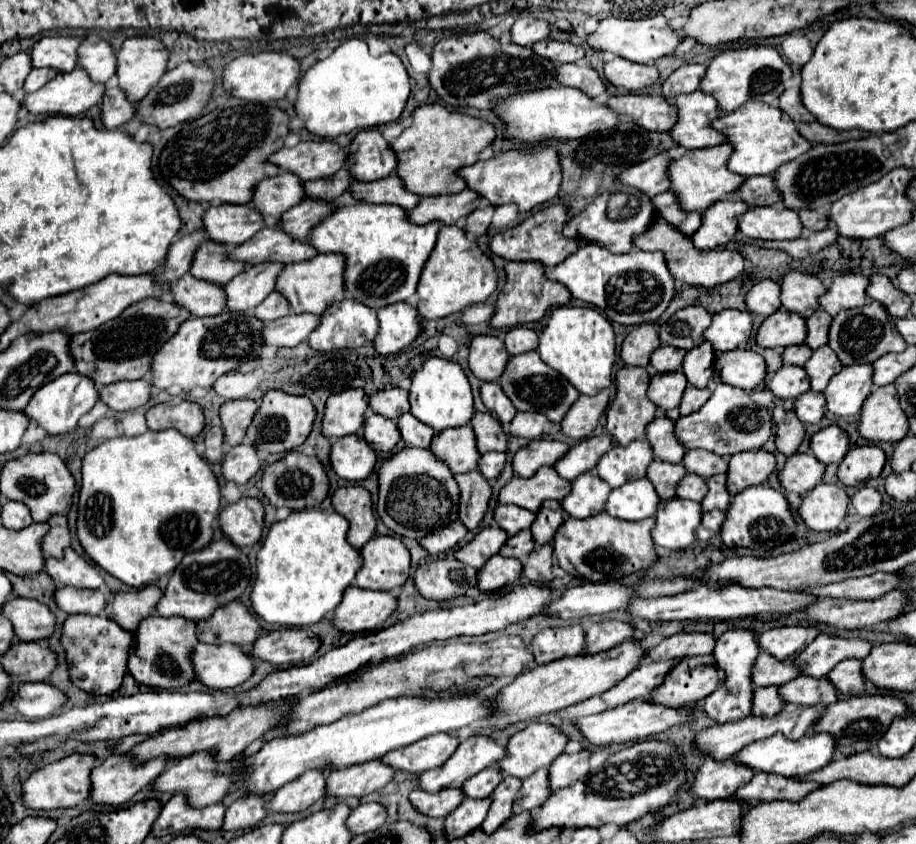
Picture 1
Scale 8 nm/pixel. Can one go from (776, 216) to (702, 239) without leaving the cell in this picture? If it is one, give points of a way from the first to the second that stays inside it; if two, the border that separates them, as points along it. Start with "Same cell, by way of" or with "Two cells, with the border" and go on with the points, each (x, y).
Two cells, with the border (737, 232), (737, 220), (740, 220), (740, 217), (744, 215), (745, 210), (748, 210), (749, 208)

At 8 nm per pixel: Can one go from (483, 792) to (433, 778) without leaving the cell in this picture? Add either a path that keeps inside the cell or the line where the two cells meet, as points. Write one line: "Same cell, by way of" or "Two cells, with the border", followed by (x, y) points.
Two cells, with the border (461, 788), (462, 785), (468, 779), (470, 779), (470, 777), (477, 775), (478, 773), (480, 773), (480, 771), (483, 771), (488, 767), (496, 766)

